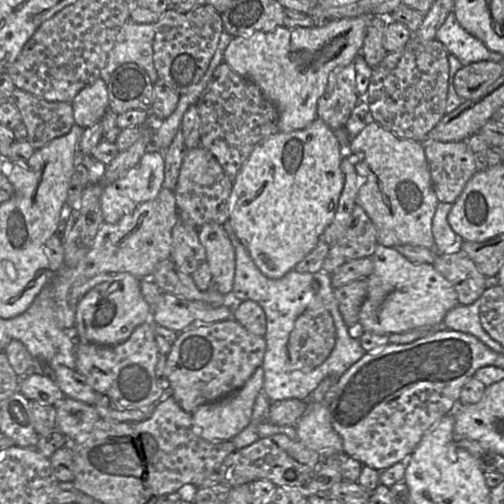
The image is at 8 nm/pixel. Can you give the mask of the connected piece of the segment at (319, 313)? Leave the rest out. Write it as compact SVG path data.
M307 308L295 321L288 340L292 369L310 372L321 365L336 344L336 327L324 308Z

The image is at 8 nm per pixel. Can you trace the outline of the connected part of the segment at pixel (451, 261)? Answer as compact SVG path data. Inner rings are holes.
M461 250L453 253L438 253L432 265L453 285L459 304L474 303L486 290L486 276Z

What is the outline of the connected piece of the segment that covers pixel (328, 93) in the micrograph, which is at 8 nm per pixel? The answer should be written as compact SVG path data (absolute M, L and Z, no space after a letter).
M354 62L337 67L328 76L324 94L318 101L317 116L333 131L344 127L359 102Z

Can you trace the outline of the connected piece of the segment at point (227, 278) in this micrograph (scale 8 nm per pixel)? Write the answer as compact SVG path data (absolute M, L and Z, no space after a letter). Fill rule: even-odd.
M210 222L199 228L199 240L206 250L206 262L211 271L211 287L224 296L233 288L235 250L223 225Z

